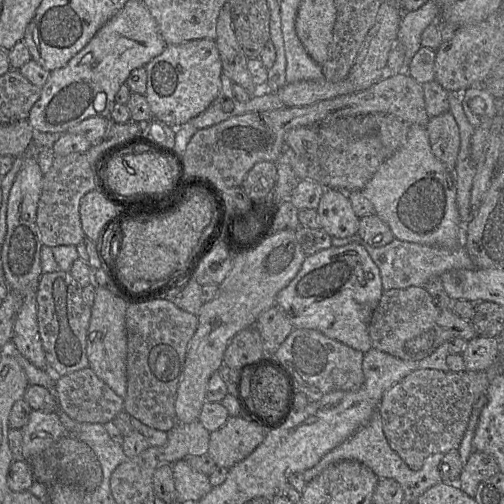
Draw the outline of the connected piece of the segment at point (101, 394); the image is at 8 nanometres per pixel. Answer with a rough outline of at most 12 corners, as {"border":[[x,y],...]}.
{"border":[[90,367],[56,377],[60,408],[106,424],[124,399]]}

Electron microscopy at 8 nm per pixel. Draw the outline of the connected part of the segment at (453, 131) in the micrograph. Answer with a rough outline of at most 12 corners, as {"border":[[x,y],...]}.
{"border":[[448,111],[425,127],[432,153],[454,171],[460,136]]}

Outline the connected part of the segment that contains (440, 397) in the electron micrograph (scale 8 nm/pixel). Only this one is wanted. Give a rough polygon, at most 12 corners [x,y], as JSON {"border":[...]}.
{"border":[[418,369],[378,408],[414,471],[458,449],[475,402],[500,374]]}

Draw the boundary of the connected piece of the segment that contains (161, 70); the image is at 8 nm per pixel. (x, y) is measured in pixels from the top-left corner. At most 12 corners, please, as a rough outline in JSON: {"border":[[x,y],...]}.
{"border":[[215,40],[168,45],[145,66],[152,117],[173,128],[221,89]]}

